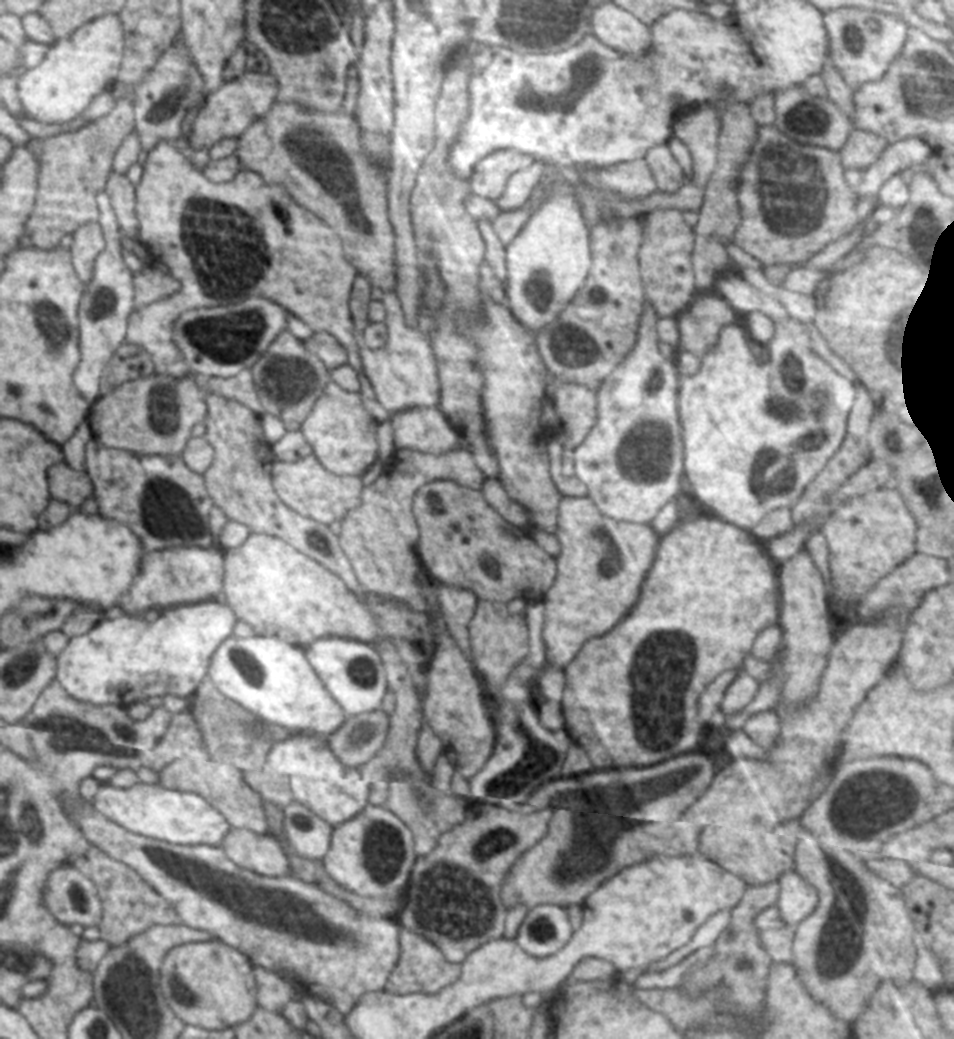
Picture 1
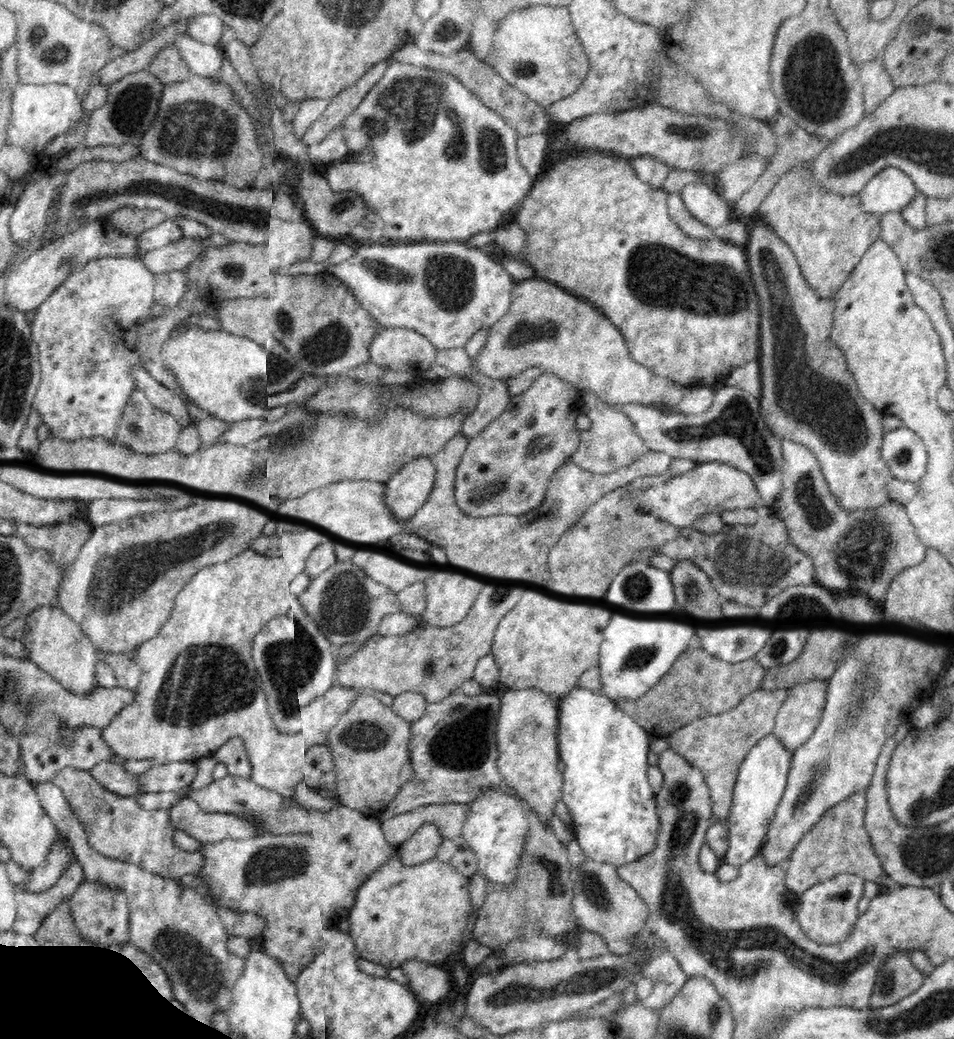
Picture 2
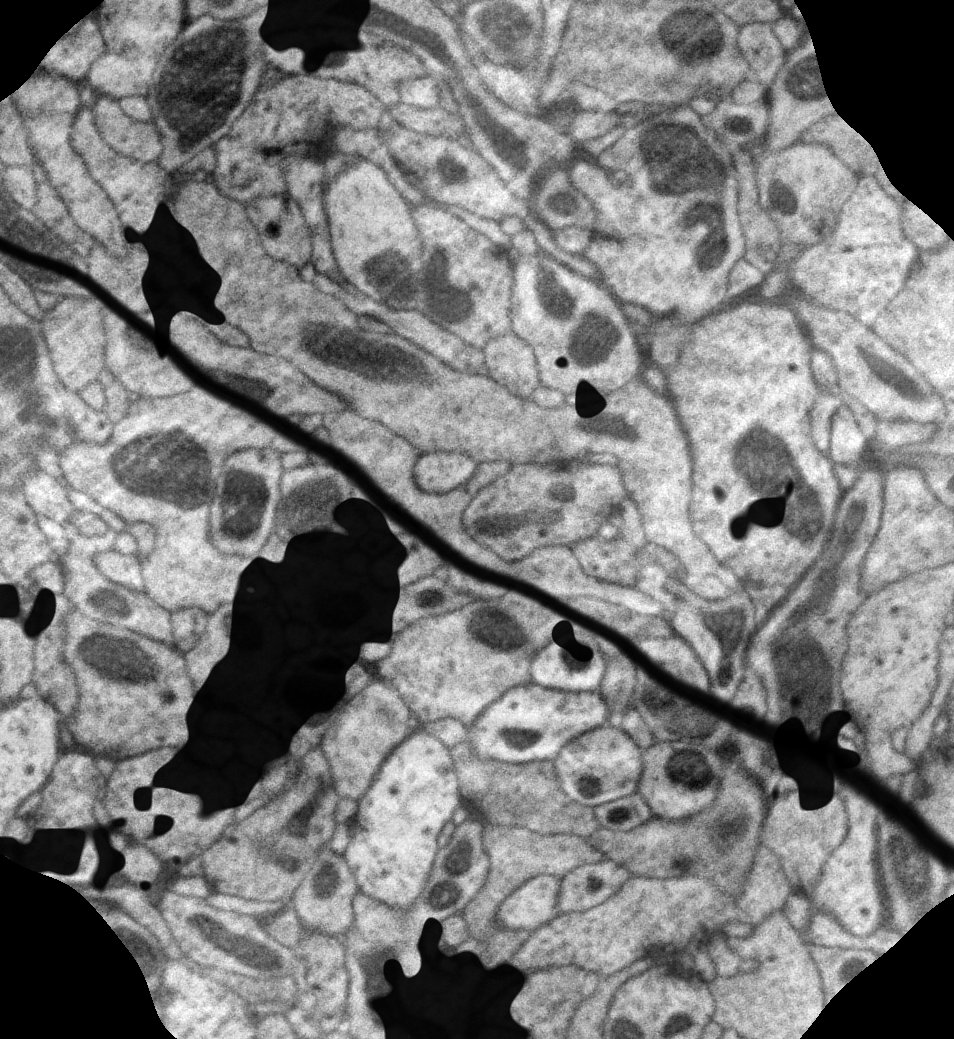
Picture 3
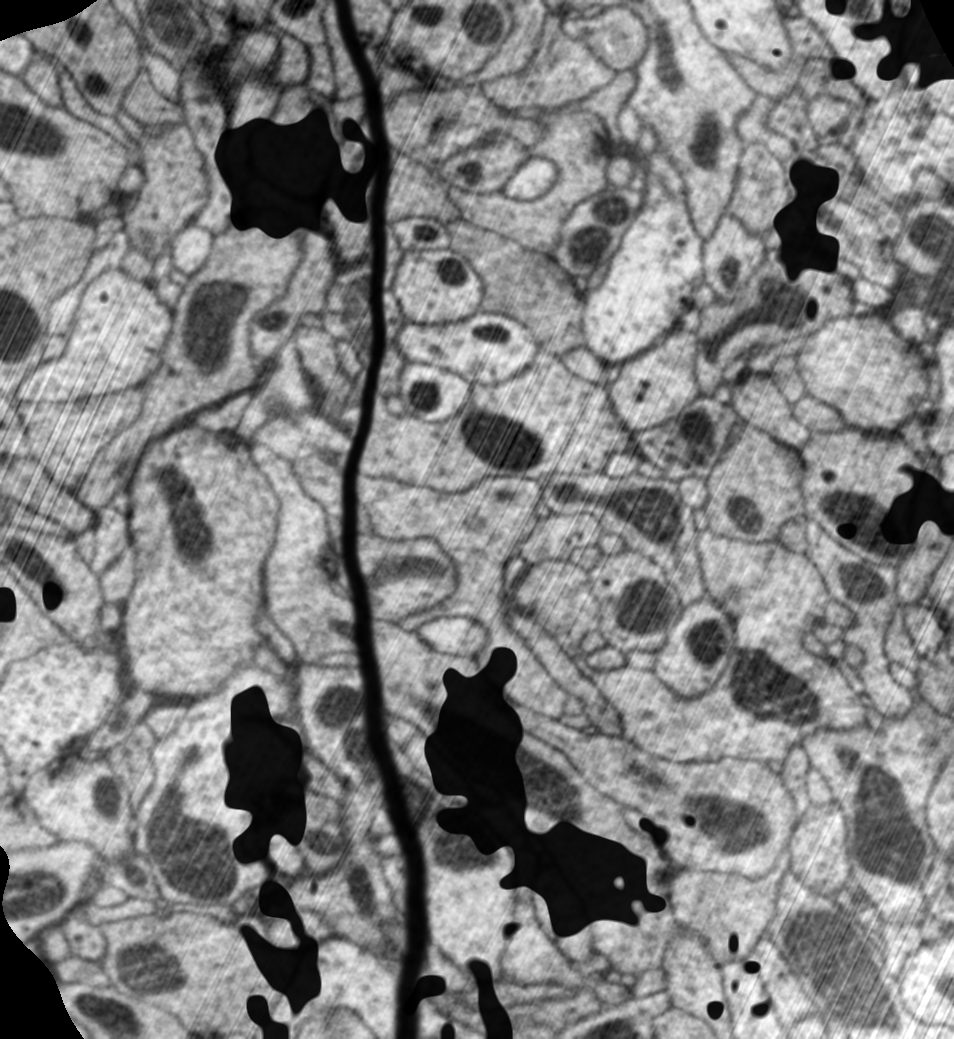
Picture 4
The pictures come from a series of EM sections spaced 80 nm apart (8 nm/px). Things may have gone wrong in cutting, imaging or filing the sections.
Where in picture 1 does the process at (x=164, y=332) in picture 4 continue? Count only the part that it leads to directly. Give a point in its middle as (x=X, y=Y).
(x=638, y=918)

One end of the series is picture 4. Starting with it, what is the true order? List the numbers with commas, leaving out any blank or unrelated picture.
4, 3, 2, 1

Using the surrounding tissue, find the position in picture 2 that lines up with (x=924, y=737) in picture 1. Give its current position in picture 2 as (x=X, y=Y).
(x=755, y=20)

